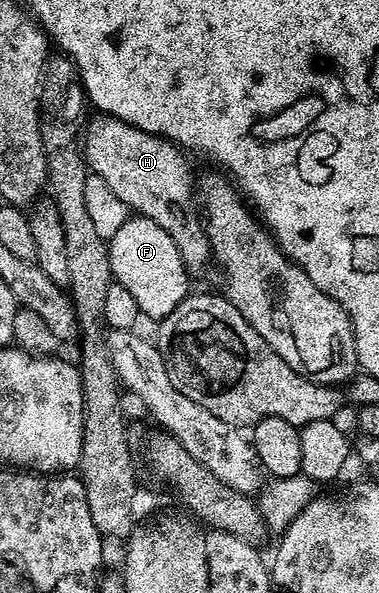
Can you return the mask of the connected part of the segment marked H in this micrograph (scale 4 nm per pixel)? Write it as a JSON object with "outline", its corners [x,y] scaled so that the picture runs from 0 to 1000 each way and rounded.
{"outline":[[[251,192],[230,209],[230,223],[224,209],[214,255],[237,295],[264,297],[338,354],[414,374],[456,401],[496,460],[544,455],[546,444],[559,444],[562,427],[528,359],[525,364],[515,359],[520,317],[504,312],[496,265],[454,238],[361,219],[296,196]]]}

